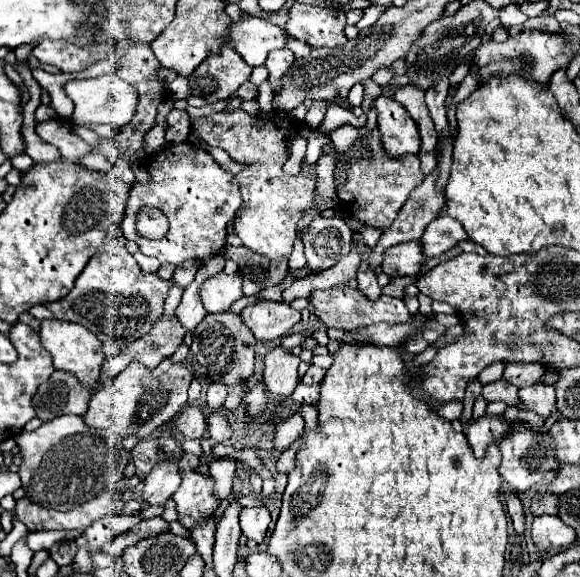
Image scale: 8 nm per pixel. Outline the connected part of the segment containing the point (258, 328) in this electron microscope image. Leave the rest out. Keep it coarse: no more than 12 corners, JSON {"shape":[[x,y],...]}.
{"shape":[[258,301],[240,319],[258,341],[284,337],[300,321],[288,303]]}

